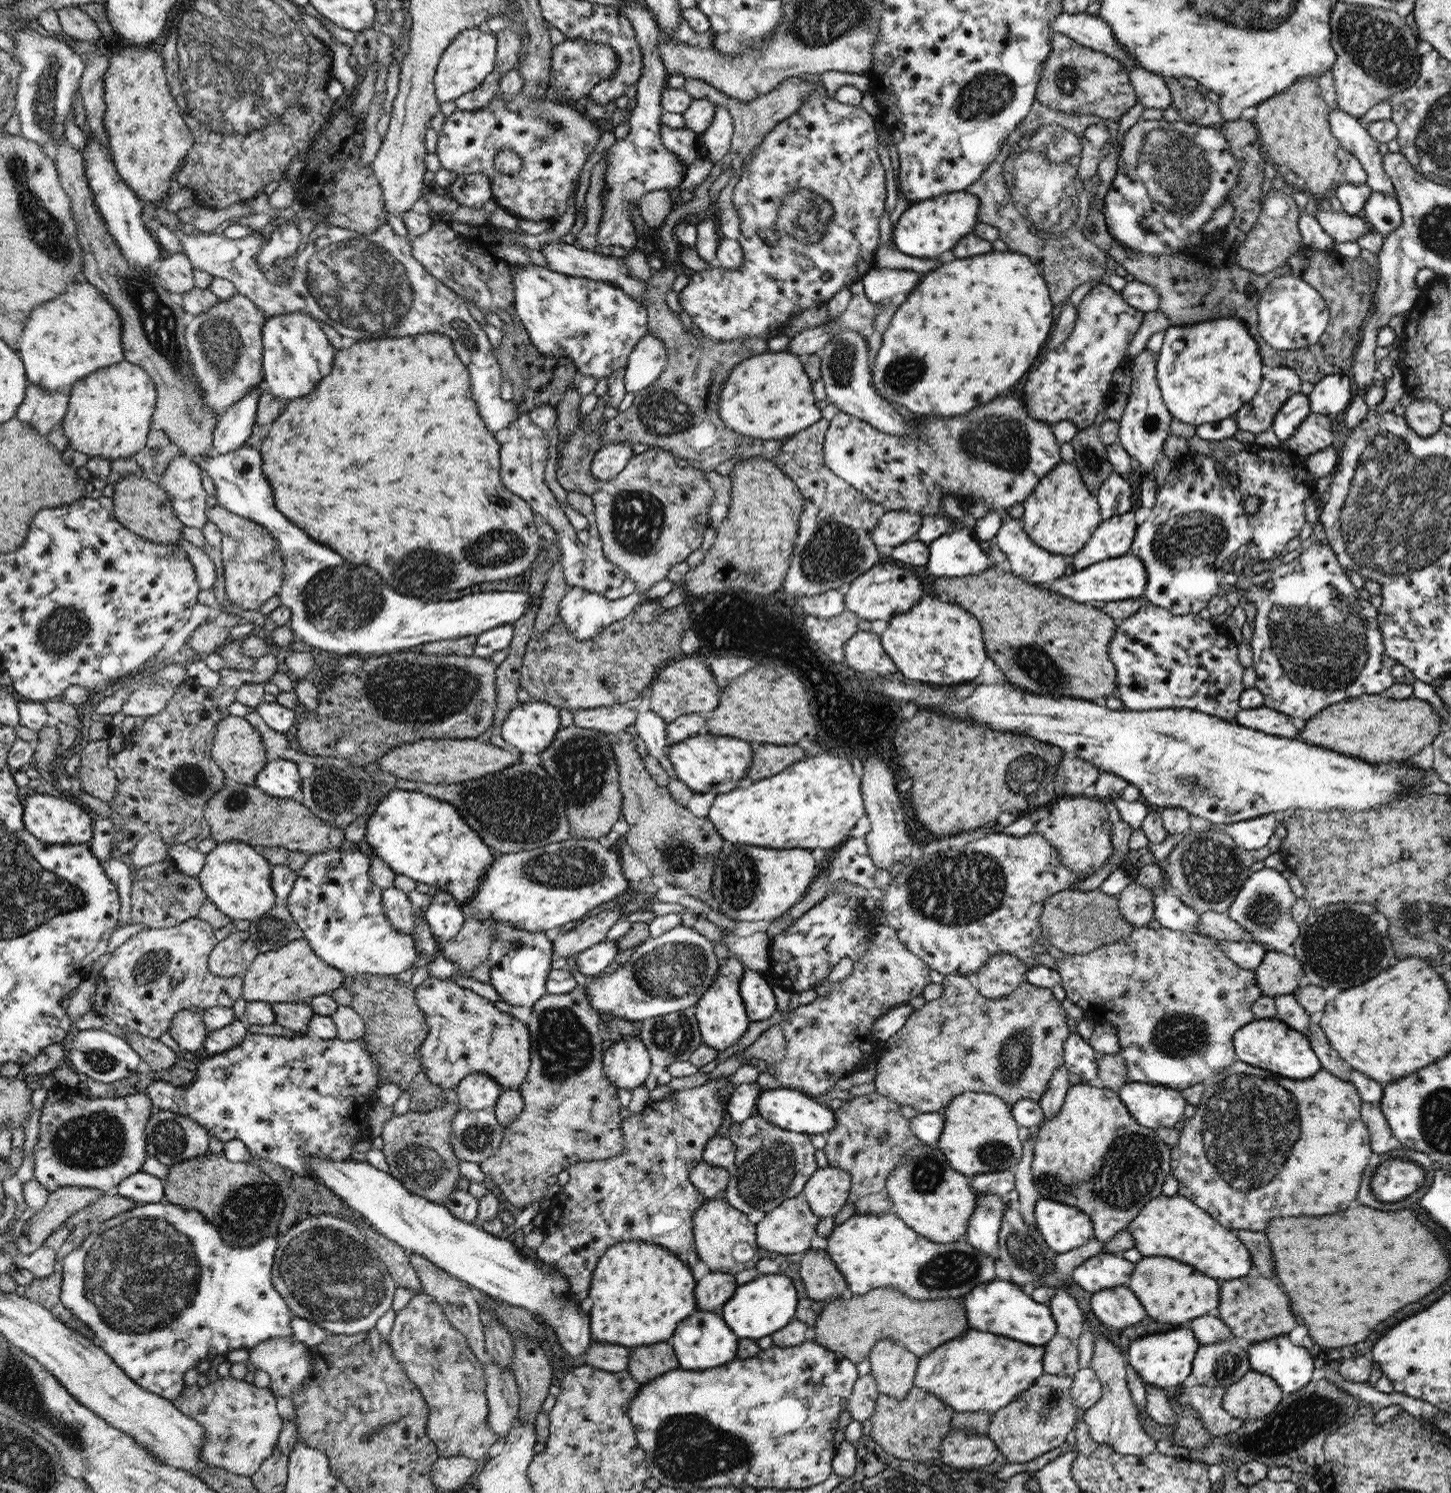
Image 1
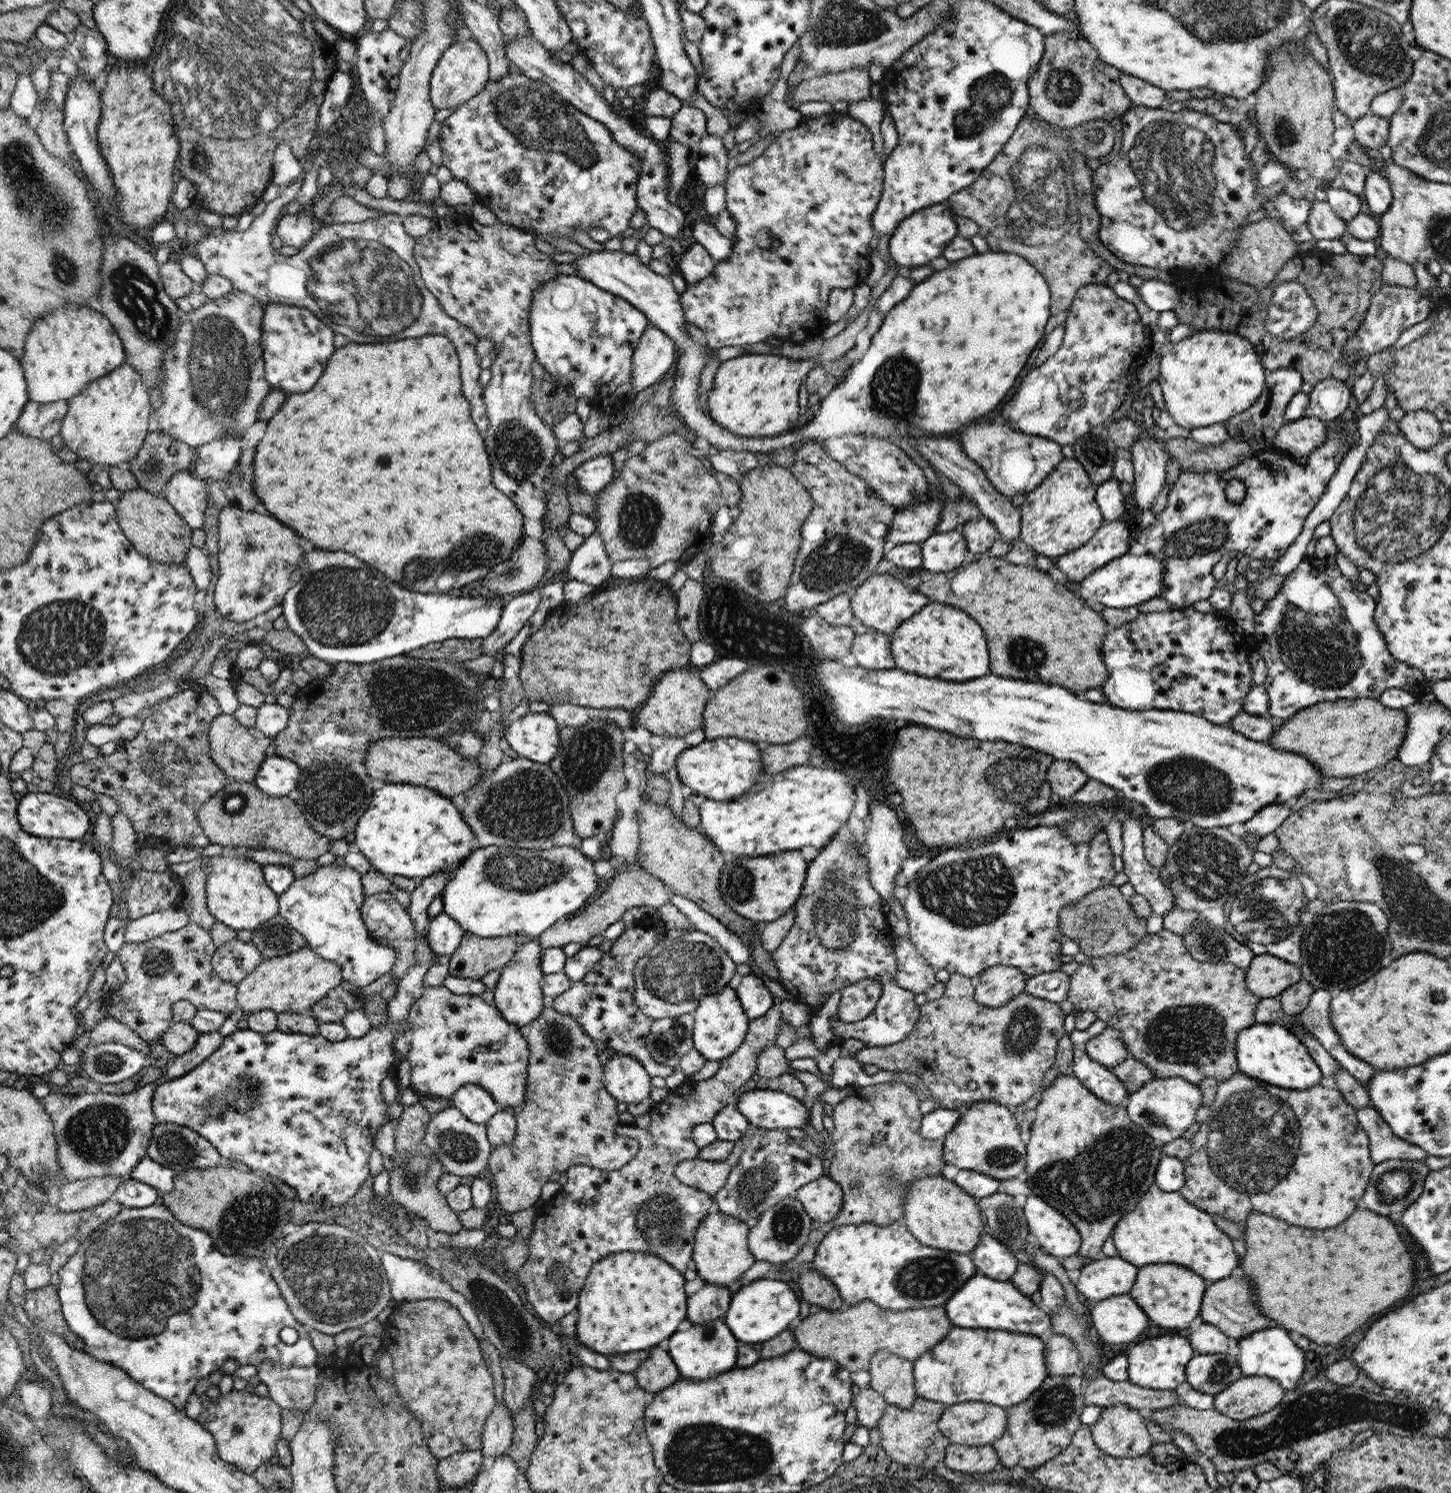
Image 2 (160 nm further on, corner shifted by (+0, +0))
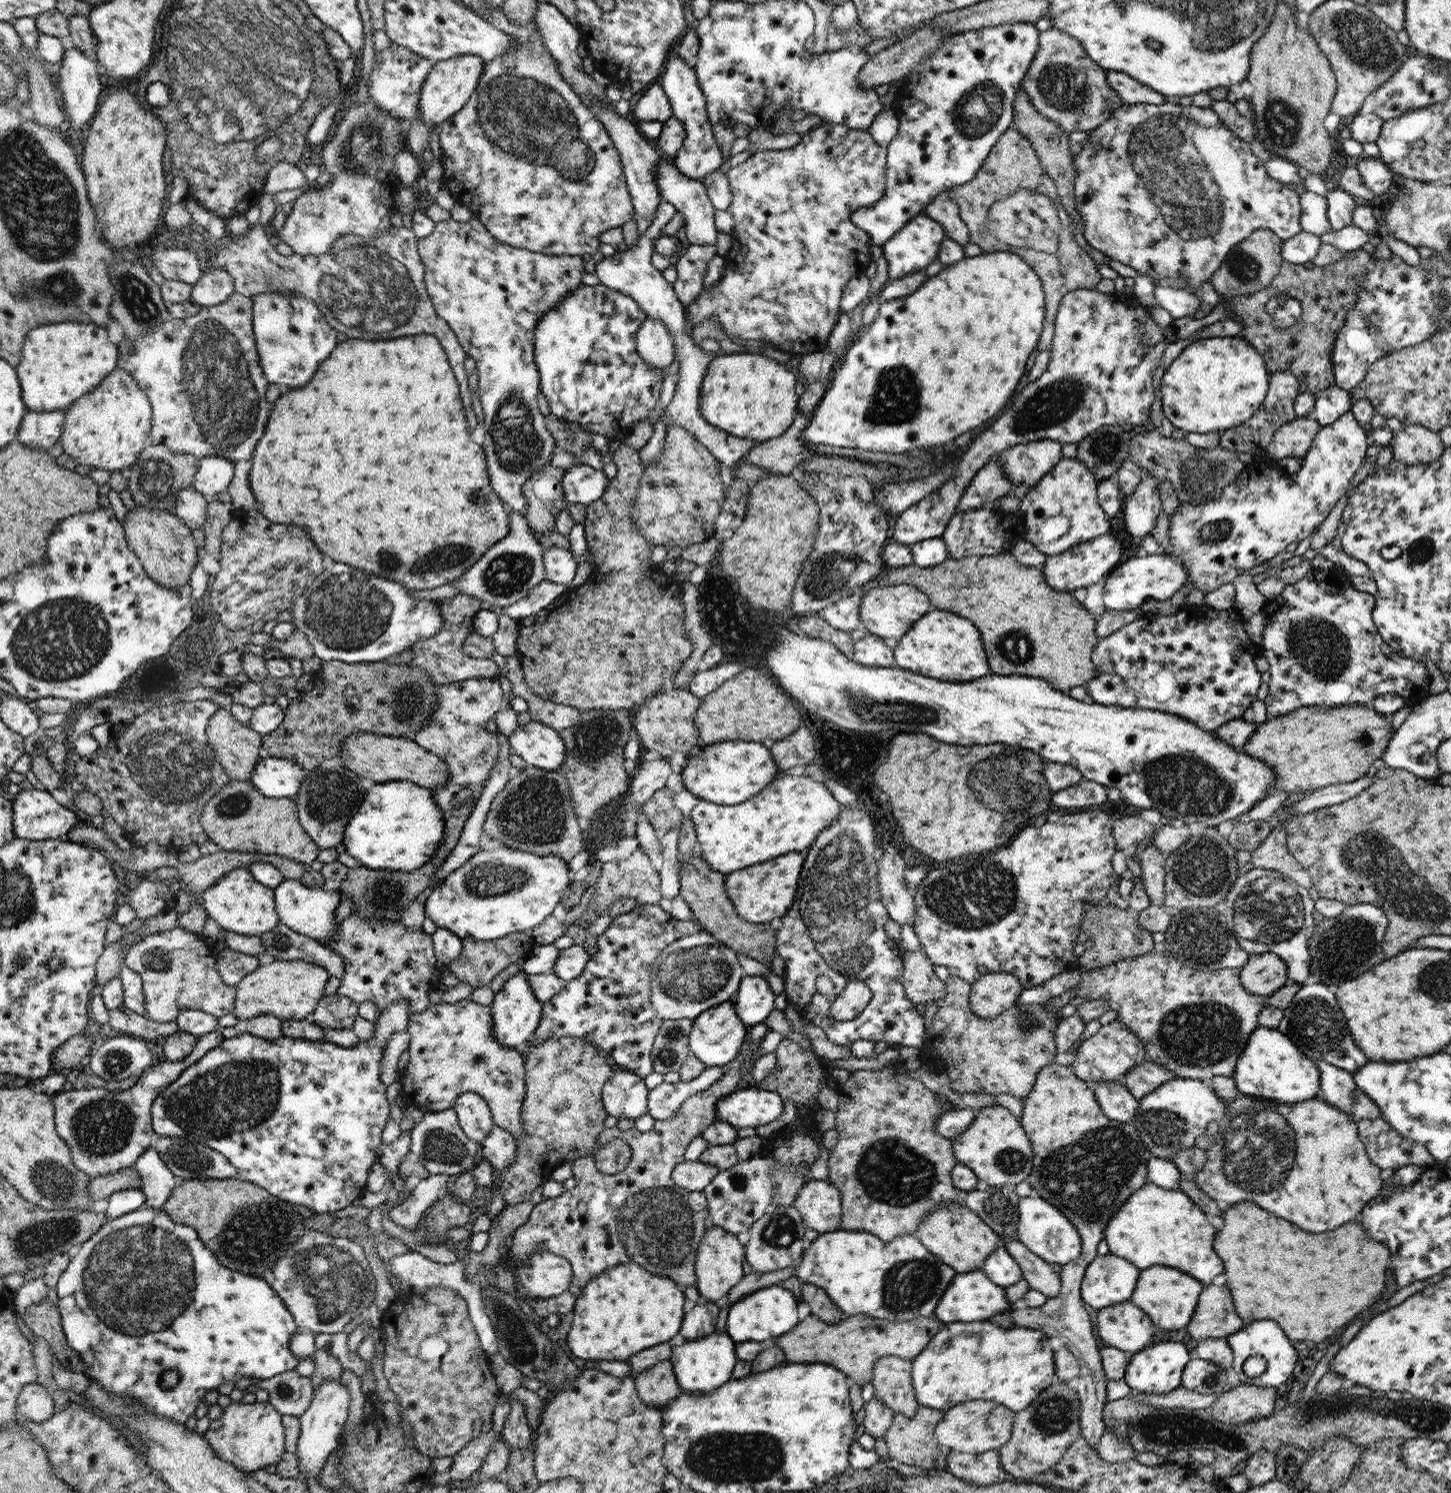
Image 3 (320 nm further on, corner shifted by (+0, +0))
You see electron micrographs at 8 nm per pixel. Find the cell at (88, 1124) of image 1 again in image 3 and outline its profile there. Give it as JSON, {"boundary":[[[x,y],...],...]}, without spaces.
{"boundary":[[[220,1030],[198,1038],[192,1052],[184,1059],[164,1061],[142,1071],[134,1086],[123,1091],[109,1091],[95,1086],[91,1089],[61,1090],[55,1095],[56,1130],[71,1150],[73,1163],[88,1176],[99,1177],[132,1167],[136,1159],[148,1148],[152,1138],[150,1108],[162,1091],[174,1083],[188,1066],[199,1062],[208,1051],[223,1042]]]}

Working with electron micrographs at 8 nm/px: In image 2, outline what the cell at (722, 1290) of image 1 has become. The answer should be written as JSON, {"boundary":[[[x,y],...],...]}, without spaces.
{"boundary":[[[706,1284],[688,1298],[688,1323],[706,1324],[724,1318],[732,1296],[726,1286]]]}

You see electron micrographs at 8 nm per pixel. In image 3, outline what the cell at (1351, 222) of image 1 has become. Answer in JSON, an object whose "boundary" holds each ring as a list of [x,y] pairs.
{"boundary":[[[1305,191],[1299,197],[1301,230],[1317,235],[1332,231],[1327,217],[1327,198],[1312,191]]]}

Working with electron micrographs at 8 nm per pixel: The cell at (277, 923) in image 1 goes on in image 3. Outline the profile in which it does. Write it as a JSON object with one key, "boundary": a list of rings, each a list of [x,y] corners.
{"boundary":[[[284,923],[277,924],[270,932],[263,934],[261,939],[265,952],[274,956],[275,960],[307,960],[319,964],[339,979],[344,975],[342,956]]]}

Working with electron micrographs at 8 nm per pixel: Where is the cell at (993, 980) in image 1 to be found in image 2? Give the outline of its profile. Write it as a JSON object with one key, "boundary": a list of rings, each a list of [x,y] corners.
{"boundary":[[[992,966],[975,978],[975,999],[988,1008],[1008,1004],[1016,995],[1025,990],[1028,977],[1014,966]]]}

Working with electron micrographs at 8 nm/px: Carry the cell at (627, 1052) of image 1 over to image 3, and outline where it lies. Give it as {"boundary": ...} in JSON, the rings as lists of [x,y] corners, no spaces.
{"boundary":[[[618,1068],[616,1074],[612,1075],[607,1082],[607,1087],[603,1088],[602,1097],[607,1113],[614,1118],[632,1118],[632,1120],[636,1120],[642,1114],[650,1111],[647,1107],[648,1102],[650,1102],[650,1091],[644,1084],[644,1077],[640,1077],[630,1070]]]}

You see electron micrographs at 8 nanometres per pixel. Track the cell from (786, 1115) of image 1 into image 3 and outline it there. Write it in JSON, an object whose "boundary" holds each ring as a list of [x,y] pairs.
{"boundary":[[[748,1084],[720,1099],[715,1113],[720,1122],[727,1122],[734,1128],[755,1128],[780,1117],[784,1105],[778,1092]]]}

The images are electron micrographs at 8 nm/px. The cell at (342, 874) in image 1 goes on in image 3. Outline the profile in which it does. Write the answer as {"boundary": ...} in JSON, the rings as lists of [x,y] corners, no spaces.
{"boundary":[[[284,879],[280,886],[274,890],[276,907],[279,908],[281,921],[300,934],[305,934],[320,944],[325,944],[335,933],[338,923],[334,919],[334,910],[340,905],[344,897],[340,890],[336,892],[326,892],[322,887],[310,889],[302,881],[296,879]]]}

